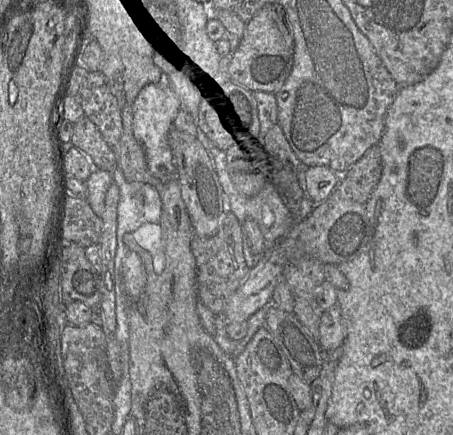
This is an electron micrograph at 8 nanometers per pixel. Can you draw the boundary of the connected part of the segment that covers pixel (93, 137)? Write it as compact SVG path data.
M84 116L73 124L71 143L89 158L95 169L114 171L118 168L113 149L87 117Z

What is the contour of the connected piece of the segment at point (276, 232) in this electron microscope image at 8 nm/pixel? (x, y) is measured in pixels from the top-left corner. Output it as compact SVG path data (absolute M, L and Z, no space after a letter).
M197 127L197 135L195 137L206 150L216 171L219 183L223 193L229 200L229 211L242 223L246 218L251 218L258 224L261 234L268 244L273 246L295 223L292 219L290 210L278 197L274 187L267 180L261 190L252 197L245 197L238 193L232 184L226 168L226 151L217 148Z

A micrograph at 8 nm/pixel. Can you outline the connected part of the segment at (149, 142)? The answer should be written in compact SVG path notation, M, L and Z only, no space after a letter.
M164 82L151 83L143 87L132 106L133 135L144 148L149 172L162 183L176 178L176 168L168 144L168 134L173 129L173 120L179 110L180 102L177 95Z

